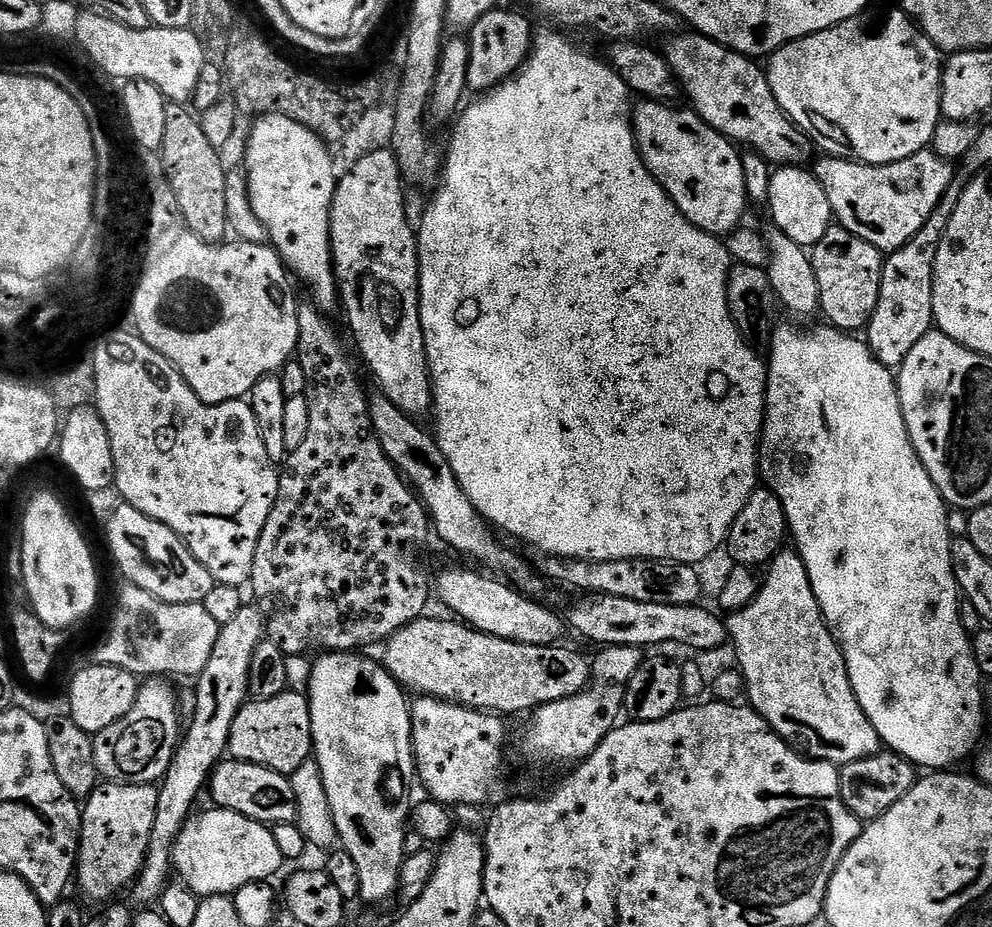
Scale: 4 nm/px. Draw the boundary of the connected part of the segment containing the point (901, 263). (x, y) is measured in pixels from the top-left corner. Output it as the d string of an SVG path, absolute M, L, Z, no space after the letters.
M954 182L946 186L946 194L942 194L934 214L926 218L922 230L918 230L918 234L914 234L914 238L910 238L906 246L902 246L885 259L878 302L874 306L874 314L868 319L866 346L876 360L888 368L899 369L906 354L910 354L910 350L914 350L914 346L922 342L926 333L933 331L934 262L938 246L946 234L946 226L963 193L963 183Z

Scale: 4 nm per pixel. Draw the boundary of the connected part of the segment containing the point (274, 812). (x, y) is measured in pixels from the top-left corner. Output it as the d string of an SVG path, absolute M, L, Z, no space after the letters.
M225 759L217 764L216 771L210 777L211 788L211 803L217 808L229 808L238 814L246 814L246 818L254 818L269 826L292 826L296 823L296 795L291 779L266 766Z

